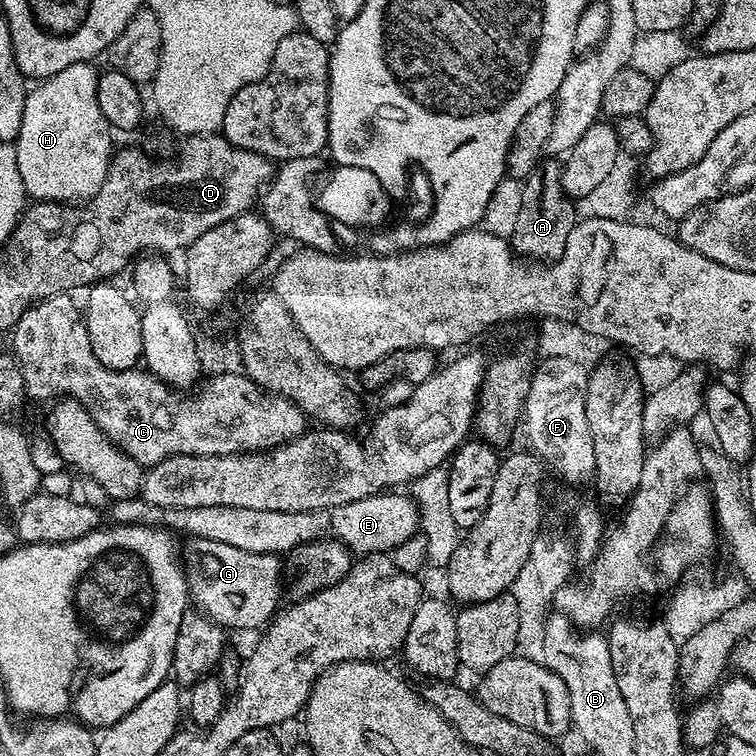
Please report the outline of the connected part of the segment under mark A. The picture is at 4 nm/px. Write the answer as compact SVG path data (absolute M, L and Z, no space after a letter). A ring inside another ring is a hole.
M544 158L536 169L523 181L520 192L520 209L516 212L516 221L512 224L510 245L513 253L533 262L551 262L557 260L566 250L566 238L575 226L578 213L571 196L563 190L561 161L556 158Z

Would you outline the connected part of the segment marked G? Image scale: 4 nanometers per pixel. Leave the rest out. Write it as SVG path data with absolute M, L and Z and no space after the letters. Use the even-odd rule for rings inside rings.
M192 538L187 543L182 548L182 567L188 577L188 595L196 592L192 604L225 630L263 629L281 607L280 596L276 593L276 571L280 568L281 557L238 550L238 546L226 546L226 542Z

